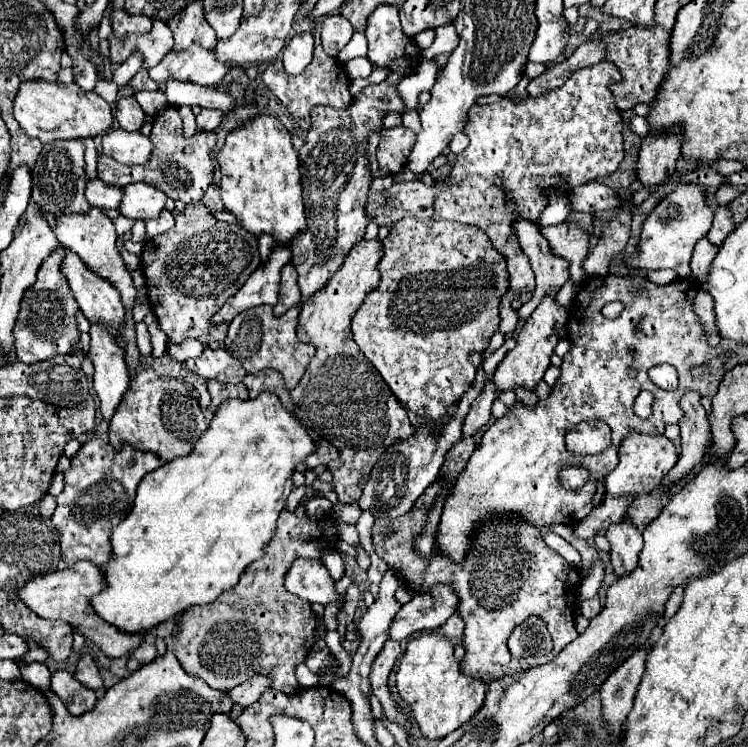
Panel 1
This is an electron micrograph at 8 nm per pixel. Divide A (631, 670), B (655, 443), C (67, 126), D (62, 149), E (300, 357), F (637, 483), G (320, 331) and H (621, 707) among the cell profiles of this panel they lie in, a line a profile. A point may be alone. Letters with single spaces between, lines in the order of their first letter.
A H
B F
C
D
E
G

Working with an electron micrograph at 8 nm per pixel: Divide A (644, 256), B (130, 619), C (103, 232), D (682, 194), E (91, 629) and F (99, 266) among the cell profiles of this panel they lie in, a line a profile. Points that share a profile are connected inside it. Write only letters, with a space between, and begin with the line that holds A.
A D
B
C F
E

